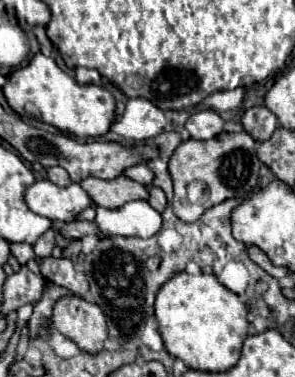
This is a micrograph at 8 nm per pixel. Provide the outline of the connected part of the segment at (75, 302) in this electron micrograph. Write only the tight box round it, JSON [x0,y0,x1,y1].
[51,295,107,351]

